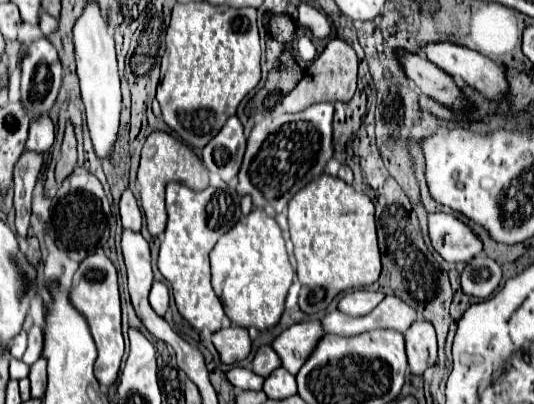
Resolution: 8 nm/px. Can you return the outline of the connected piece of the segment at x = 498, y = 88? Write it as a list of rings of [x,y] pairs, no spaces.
[[[450,41],[426,43],[420,45],[420,51],[426,55],[428,61],[438,65],[454,79],[462,79],[466,85],[476,87],[480,93],[484,93],[484,97],[496,99],[508,93],[508,83],[502,67],[494,65],[478,51]]]

